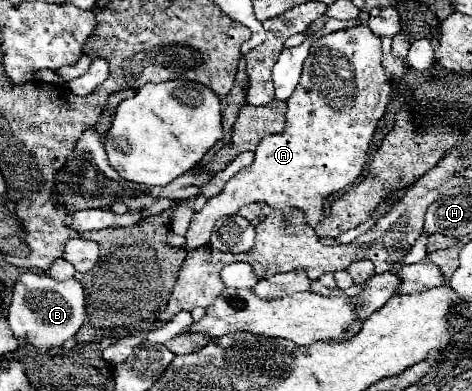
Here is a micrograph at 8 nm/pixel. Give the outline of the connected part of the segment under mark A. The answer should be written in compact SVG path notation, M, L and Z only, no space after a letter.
M369 26L315 38L299 86L287 100L285 130L265 136L255 150L253 164L235 174L225 190L209 198L205 208L193 216L183 250L191 252L209 244L213 224L251 202L265 202L273 210L281 210L285 218L299 208L307 214L307 226L317 228L325 218L323 198L351 186L363 170L367 148L377 146L371 136L377 136L377 122L395 82L383 70L382 55L381 38Z

